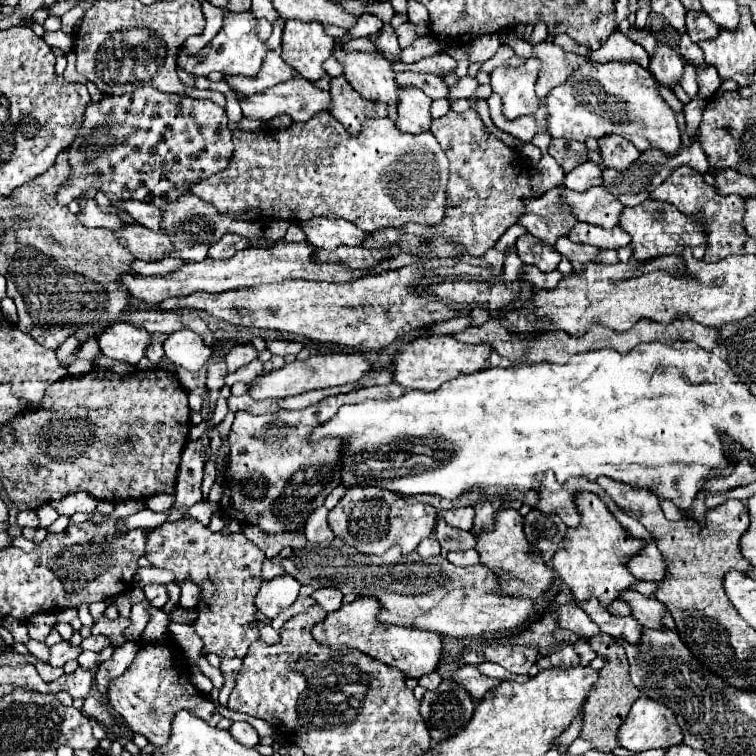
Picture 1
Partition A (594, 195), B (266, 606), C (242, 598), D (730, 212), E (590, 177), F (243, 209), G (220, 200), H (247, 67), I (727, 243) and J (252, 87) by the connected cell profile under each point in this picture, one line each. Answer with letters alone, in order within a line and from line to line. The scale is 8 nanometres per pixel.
A
B
C
D I
E
F G
H
J

